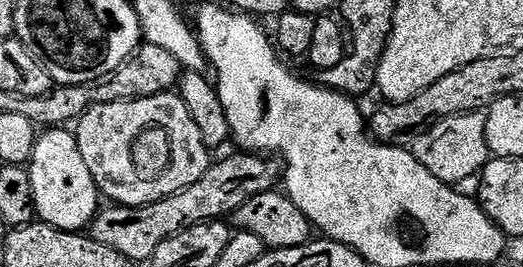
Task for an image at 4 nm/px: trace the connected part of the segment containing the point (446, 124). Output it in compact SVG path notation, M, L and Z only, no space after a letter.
M479 112L443 117L424 132L416 134L410 152L416 156L418 163L422 163L422 167L426 167L426 171L430 171L430 175L434 175L434 179L454 187L469 175L479 174L490 160L486 143L486 116Z

